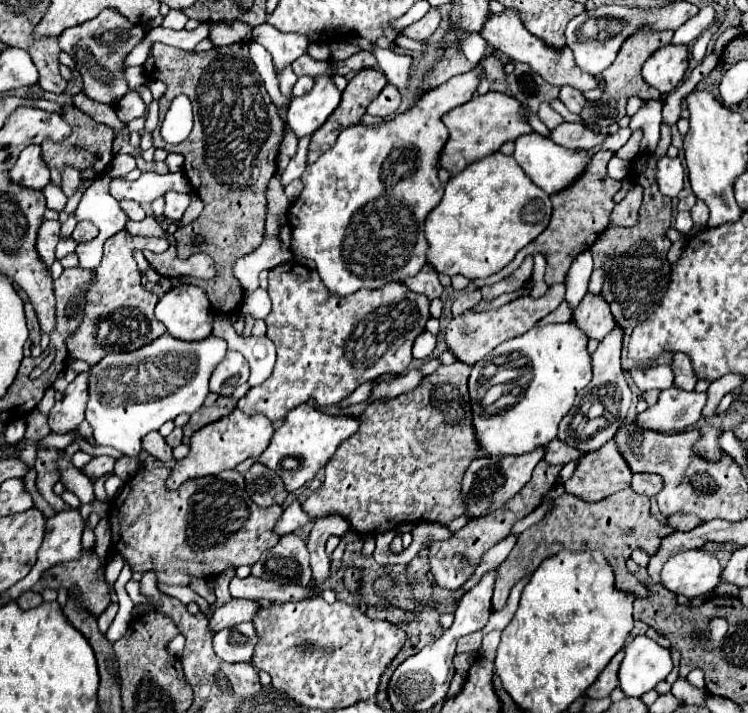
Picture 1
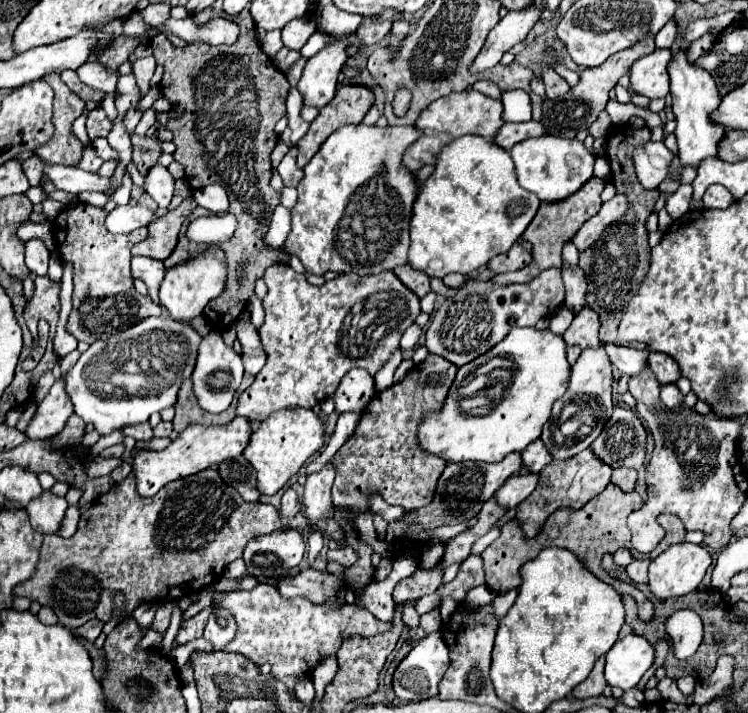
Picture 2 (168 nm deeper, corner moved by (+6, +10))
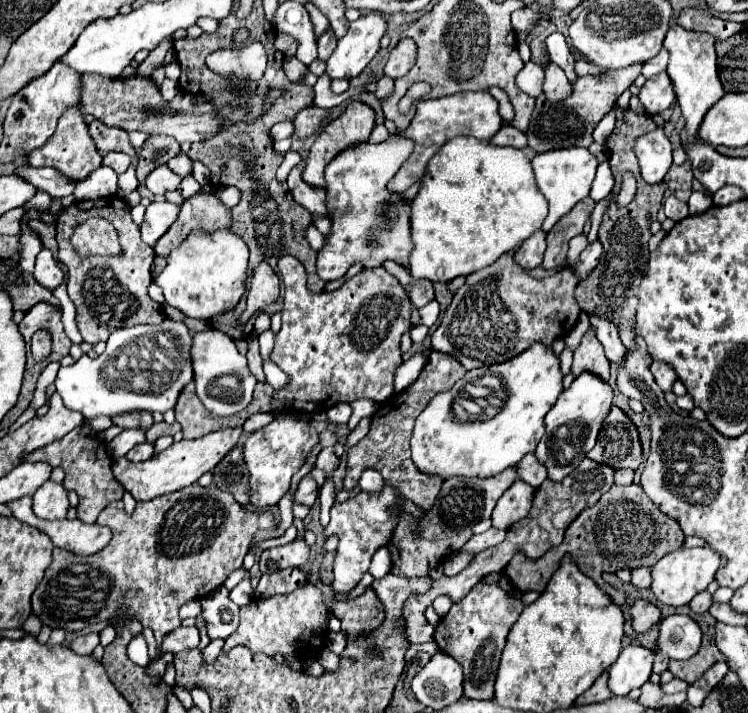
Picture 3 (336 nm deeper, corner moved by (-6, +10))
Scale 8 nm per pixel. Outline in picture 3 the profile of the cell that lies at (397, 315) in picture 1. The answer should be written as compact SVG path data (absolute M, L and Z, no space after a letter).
M282 256L278 260L278 272L284 282L284 310L282 310L282 328L276 334L272 362L288 374L290 386L276 392L276 400L284 404L284 408L296 412L326 412L338 402L352 402L358 398L368 398L374 402L384 402L394 394L394 372L402 364L400 352L400 336L412 326L410 314L412 304L388 272L380 268L364 268L350 280L342 284L342 288L334 292L312 294L306 288L306 272L304 266L294 256Z

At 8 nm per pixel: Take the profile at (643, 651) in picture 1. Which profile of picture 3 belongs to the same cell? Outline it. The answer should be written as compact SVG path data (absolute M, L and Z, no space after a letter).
M626 646L618 660L610 666L608 686L614 696L626 696L630 690L640 688L652 674L652 652L644 646Z

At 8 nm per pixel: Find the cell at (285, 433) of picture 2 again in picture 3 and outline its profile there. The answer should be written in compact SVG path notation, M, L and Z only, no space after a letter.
M280 416L264 428L252 432L244 444L244 462L250 478L250 504L258 508L276 506L290 488L292 474L300 470L308 452L318 442L318 432L306 420Z

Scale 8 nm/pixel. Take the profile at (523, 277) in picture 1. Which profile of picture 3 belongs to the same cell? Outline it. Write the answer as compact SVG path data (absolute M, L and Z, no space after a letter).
M540 230L540 232L534 232L528 240L524 240L524 244L514 252L514 260L522 268L532 270L542 264L544 250L546 250L546 234Z

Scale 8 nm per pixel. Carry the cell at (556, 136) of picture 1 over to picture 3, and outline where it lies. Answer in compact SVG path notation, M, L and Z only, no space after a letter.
M504 124L490 138L490 144L494 144L494 146L512 146L512 148L518 148L518 150L526 150L526 134L520 132L520 130L516 130L510 124Z

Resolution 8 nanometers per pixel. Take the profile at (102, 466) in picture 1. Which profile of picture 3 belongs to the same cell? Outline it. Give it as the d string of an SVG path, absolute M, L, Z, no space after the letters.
M142 442L142 444L136 444L136 446L126 454L126 458L128 458L128 460L134 460L134 462L144 462L144 460L148 460L152 454L154 454L154 444Z

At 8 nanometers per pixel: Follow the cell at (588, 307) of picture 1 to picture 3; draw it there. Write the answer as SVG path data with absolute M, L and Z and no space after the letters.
M592 328L584 334L580 346L574 352L572 374L574 378L578 378L582 372L592 372L594 376L600 376L600 380L604 382L610 378L610 362L604 356L604 348L596 340Z

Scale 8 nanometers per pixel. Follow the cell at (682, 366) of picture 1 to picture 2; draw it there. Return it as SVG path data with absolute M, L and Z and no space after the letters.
M650 352L648 364L660 384L672 384L680 378L680 366L676 366L676 360L664 352Z

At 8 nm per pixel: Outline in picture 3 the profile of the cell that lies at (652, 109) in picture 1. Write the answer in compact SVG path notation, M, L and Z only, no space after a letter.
M662 48L658 56L654 56L652 60L648 60L648 62L642 66L642 76L644 76L644 78L652 78L652 76L664 72L664 70L666 70L666 62L668 62L668 52Z

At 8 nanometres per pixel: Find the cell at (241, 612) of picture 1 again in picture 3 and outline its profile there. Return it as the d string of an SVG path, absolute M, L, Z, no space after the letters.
M176 628L172 632L168 632L168 636L164 636L160 650L162 652L172 652L178 654L182 650L188 648L196 648L198 646L198 628Z

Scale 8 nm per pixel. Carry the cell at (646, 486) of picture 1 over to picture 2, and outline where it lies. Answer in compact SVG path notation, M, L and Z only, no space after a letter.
M618 468L612 474L612 482L620 486L624 492L632 492L636 488L636 480L638 480L638 474L632 468Z

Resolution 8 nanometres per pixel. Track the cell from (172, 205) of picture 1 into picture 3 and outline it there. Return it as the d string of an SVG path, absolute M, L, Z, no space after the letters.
M160 166L160 168L156 168L152 174L148 174L148 178L146 178L146 188L148 188L152 194L164 196L168 190L176 190L180 182L182 182L182 178L176 176L168 166Z

